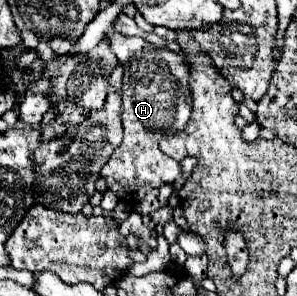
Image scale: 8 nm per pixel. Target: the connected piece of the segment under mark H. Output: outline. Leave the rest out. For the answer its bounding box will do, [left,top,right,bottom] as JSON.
[101,31,191,206]

